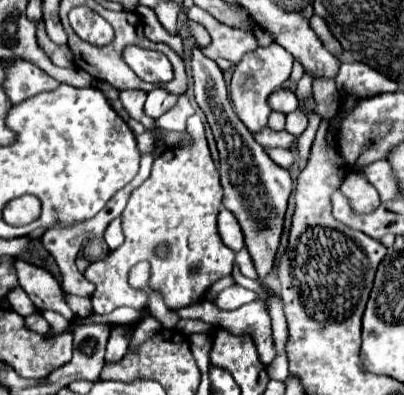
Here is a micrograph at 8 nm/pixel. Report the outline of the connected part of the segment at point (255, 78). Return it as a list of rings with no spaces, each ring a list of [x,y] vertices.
[[[270,44],[268,48],[256,48],[252,52],[248,52],[240,64],[236,64],[234,74],[232,74],[232,86],[230,86],[230,98],[232,104],[236,108],[238,118],[246,124],[246,128],[250,132],[258,132],[260,128],[264,128],[268,124],[268,116],[270,116],[270,106],[268,106],[268,96],[272,94],[272,90],[280,88],[292,72],[292,54],[286,52],[280,44]]]

